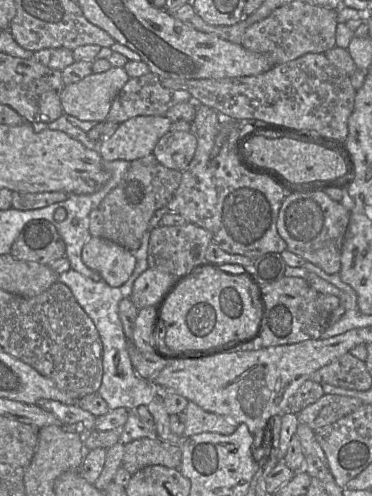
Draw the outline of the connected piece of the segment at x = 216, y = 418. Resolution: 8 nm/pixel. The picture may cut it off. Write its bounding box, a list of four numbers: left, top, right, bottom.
[182,401,237,438]

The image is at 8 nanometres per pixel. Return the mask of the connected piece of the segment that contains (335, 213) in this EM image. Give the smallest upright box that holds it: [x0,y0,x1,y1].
[277,193,350,274]

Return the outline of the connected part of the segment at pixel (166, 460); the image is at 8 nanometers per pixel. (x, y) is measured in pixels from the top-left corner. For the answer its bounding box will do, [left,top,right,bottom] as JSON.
[121,437,182,475]

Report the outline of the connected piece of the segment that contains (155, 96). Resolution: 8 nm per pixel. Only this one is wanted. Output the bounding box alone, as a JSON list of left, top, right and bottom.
[107,74,193,124]

